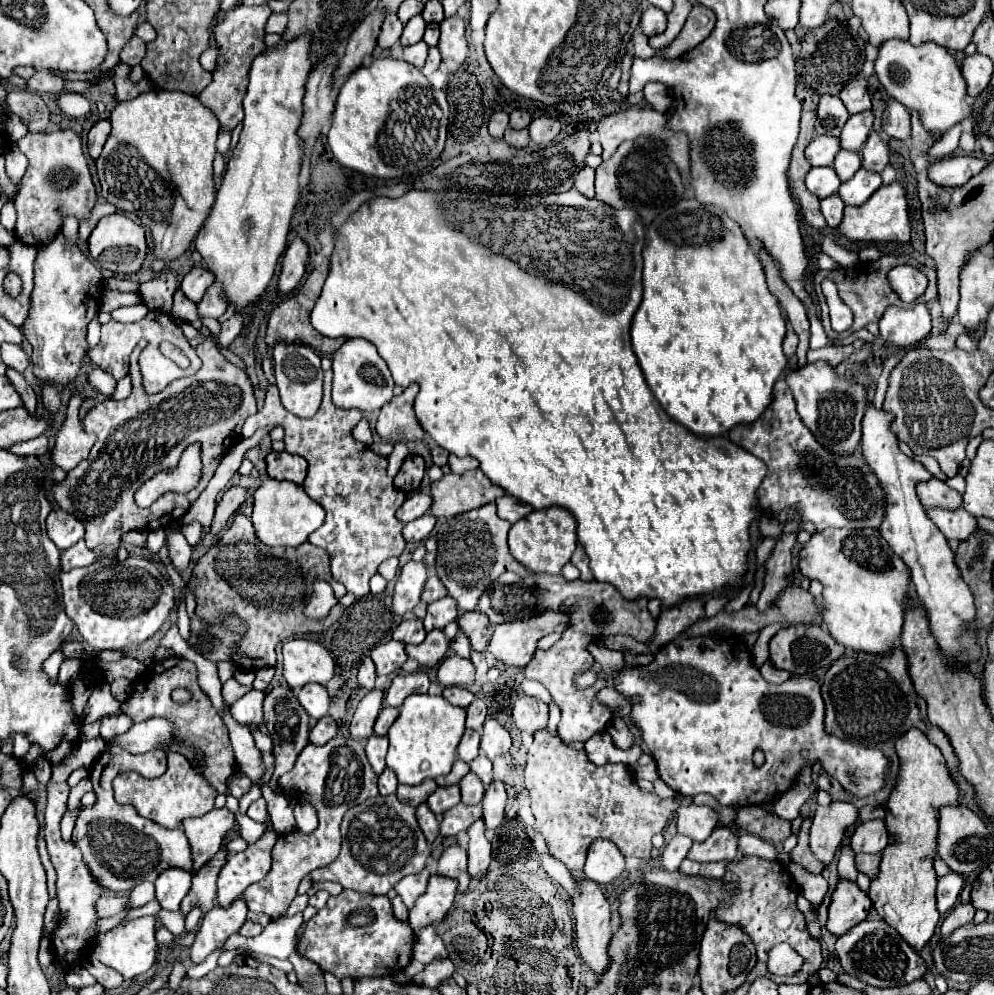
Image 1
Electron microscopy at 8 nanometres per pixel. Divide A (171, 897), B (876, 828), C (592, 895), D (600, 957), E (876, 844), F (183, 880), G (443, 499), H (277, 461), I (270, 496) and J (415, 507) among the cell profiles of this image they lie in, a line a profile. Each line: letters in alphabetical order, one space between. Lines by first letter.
A F
B E
C D
G
H
I
J

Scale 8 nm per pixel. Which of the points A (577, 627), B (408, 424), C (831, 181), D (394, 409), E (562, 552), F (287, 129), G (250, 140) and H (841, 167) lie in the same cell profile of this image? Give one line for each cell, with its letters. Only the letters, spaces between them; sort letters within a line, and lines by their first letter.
A
B D
C
E
F G
H

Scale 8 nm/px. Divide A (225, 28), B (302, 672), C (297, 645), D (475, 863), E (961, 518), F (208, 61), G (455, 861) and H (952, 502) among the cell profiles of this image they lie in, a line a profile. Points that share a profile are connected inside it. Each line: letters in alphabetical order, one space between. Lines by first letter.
A
B C
D
E
F
G
H

